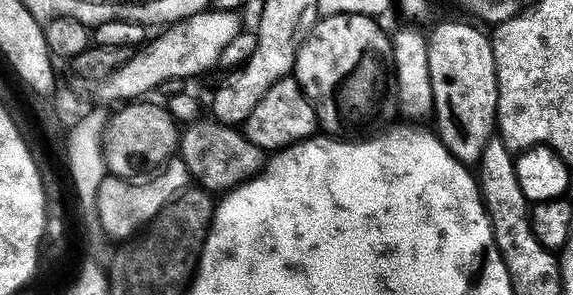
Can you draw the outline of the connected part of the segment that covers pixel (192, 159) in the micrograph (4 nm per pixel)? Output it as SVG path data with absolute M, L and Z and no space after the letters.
M198 121L184 128L179 148L179 159L185 162L184 170L196 182L198 179L201 182L198 184L210 193L225 193L258 178L267 166L267 152L252 143L240 130L216 121L208 122Z

